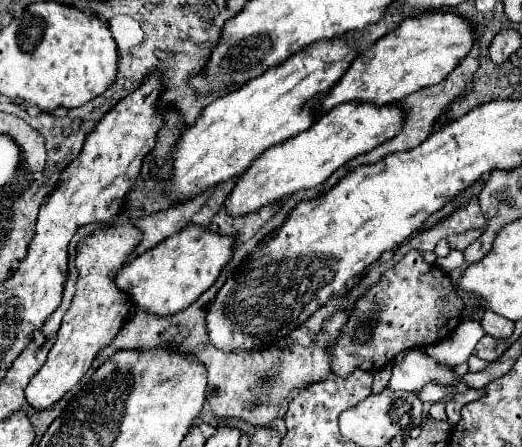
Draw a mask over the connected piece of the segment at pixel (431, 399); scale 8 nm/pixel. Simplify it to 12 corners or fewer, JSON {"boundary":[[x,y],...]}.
{"boundary":[[437,383],[425,385],[419,399],[425,403],[437,403],[451,397],[453,391],[441,389]]}

